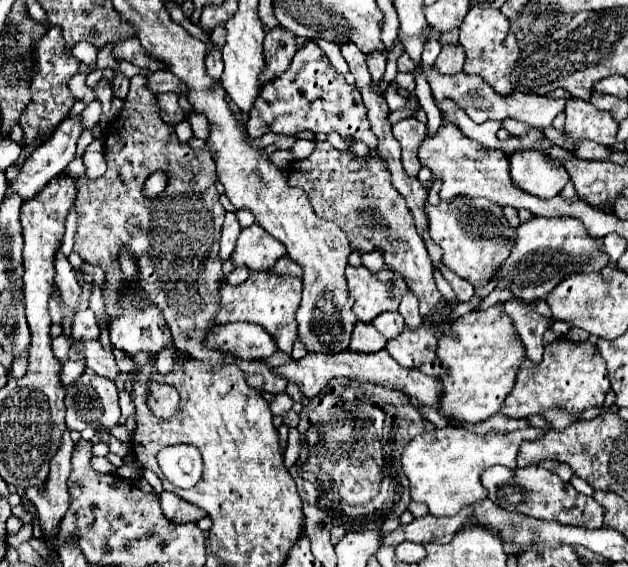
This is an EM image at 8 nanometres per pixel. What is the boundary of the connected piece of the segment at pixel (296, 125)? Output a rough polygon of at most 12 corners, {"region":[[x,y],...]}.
{"region":[[312,40],[262,88],[250,138],[338,132],[378,148],[360,92]]}

